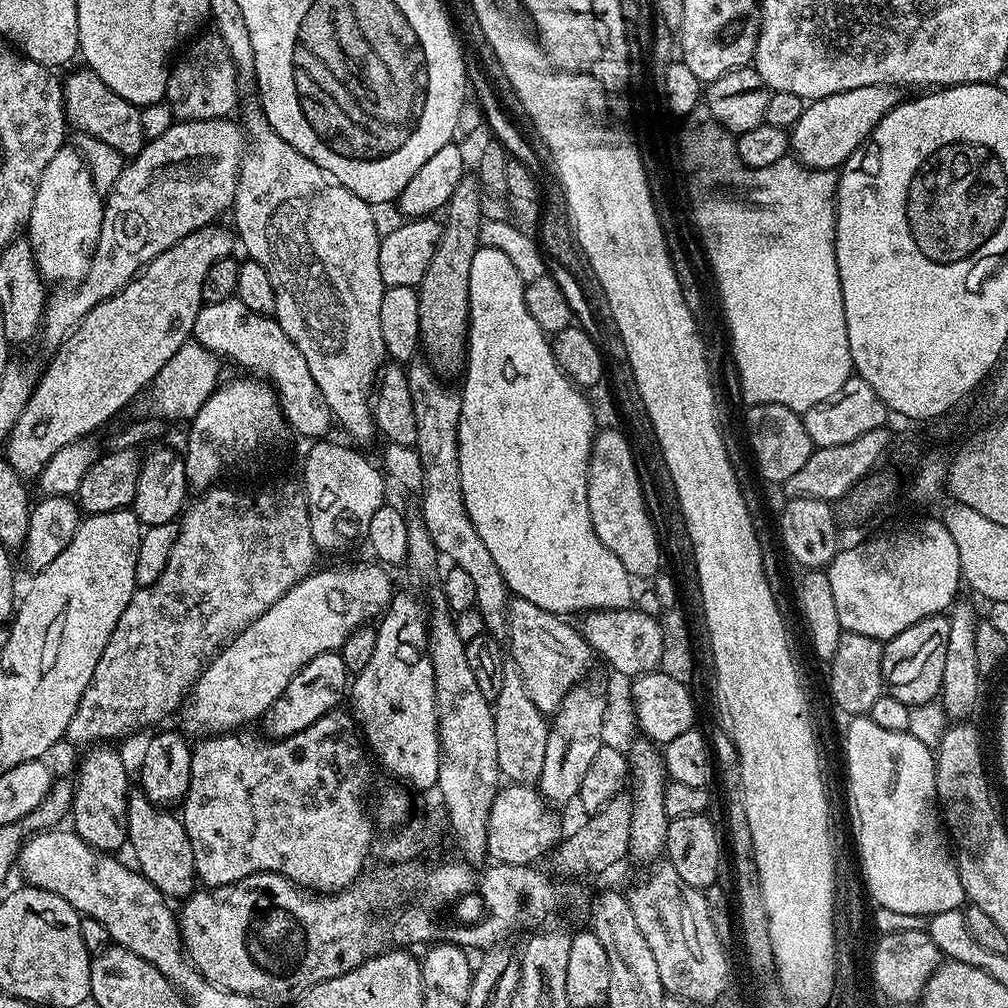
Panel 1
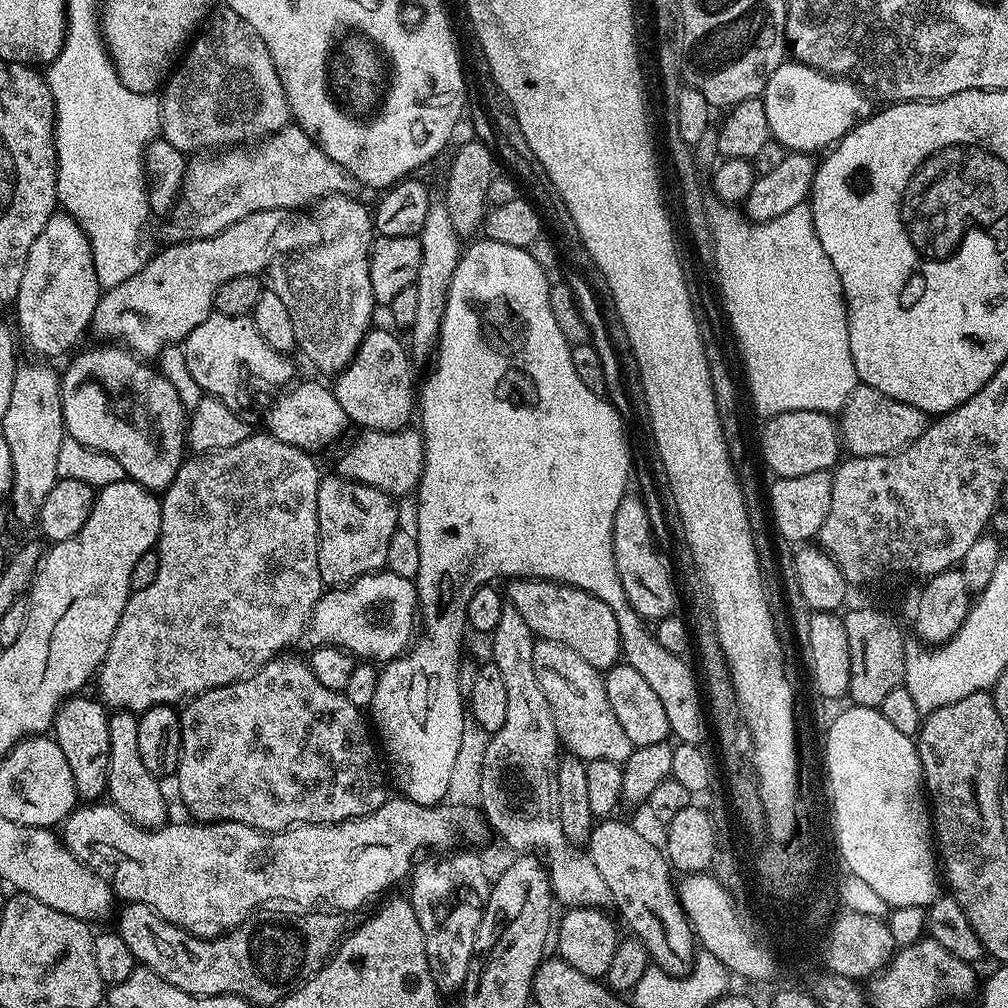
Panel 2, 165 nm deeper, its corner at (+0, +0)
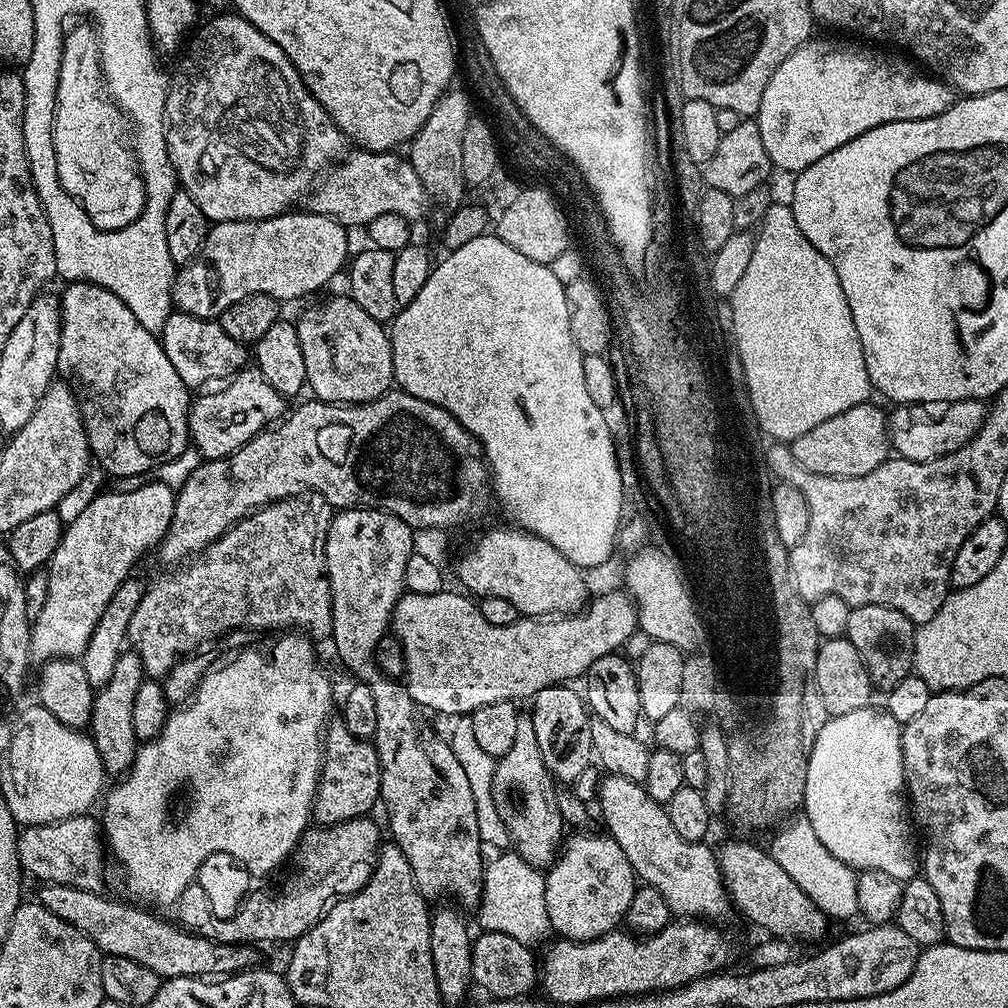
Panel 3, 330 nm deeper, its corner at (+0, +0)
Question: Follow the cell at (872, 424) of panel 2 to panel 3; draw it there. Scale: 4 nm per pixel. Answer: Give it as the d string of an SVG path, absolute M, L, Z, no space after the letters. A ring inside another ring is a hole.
M982 400L896 404L893 409L887 413L891 451L901 460L914 462L933 460L966 446L966 442L978 434L986 415L986 404Z

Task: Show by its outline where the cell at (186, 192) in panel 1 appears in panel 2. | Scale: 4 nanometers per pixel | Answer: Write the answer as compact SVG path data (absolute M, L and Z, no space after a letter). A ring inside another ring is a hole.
M298 126L283 128L267 137L255 146L232 146L215 154L200 154L188 160L188 173L184 175L184 185L180 191L180 199L170 213L172 220L173 241L197 240L210 238L226 226L238 222L255 212L274 210L280 212L284 208L304 208L315 205L318 200L328 196L352 194L358 185L352 175L338 162L334 162L316 144L316 141Z

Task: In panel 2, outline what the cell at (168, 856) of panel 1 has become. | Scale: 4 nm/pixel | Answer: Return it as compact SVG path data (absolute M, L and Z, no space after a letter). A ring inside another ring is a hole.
M113 711L108 718L110 730L110 760L108 762L108 791L111 803L130 822L139 828L162 828L168 816L168 804L164 801L161 781L142 763L142 753L138 750L138 716L135 712Z

